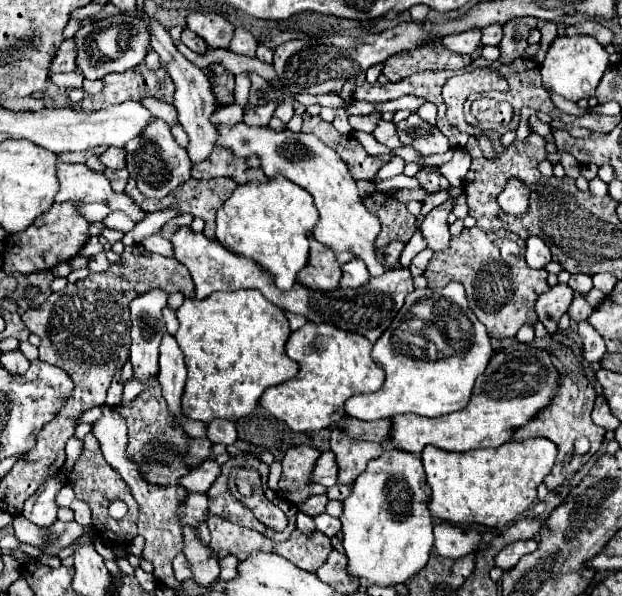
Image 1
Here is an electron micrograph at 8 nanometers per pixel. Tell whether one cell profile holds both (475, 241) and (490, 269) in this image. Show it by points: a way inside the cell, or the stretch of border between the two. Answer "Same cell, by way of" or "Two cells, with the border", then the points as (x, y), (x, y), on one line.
Same cell, by way of (484, 256)

